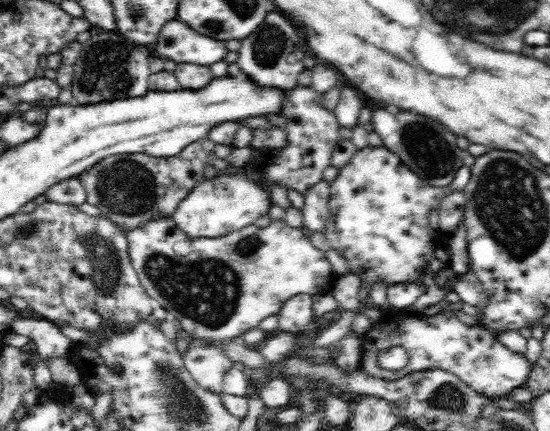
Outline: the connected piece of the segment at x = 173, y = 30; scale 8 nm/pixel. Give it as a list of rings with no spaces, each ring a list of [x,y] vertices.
[[[179,18],[165,22],[159,40],[153,46],[159,56],[165,56],[173,62],[187,62],[201,66],[215,64],[223,60],[223,56],[227,54],[225,42],[217,42],[197,34]]]

